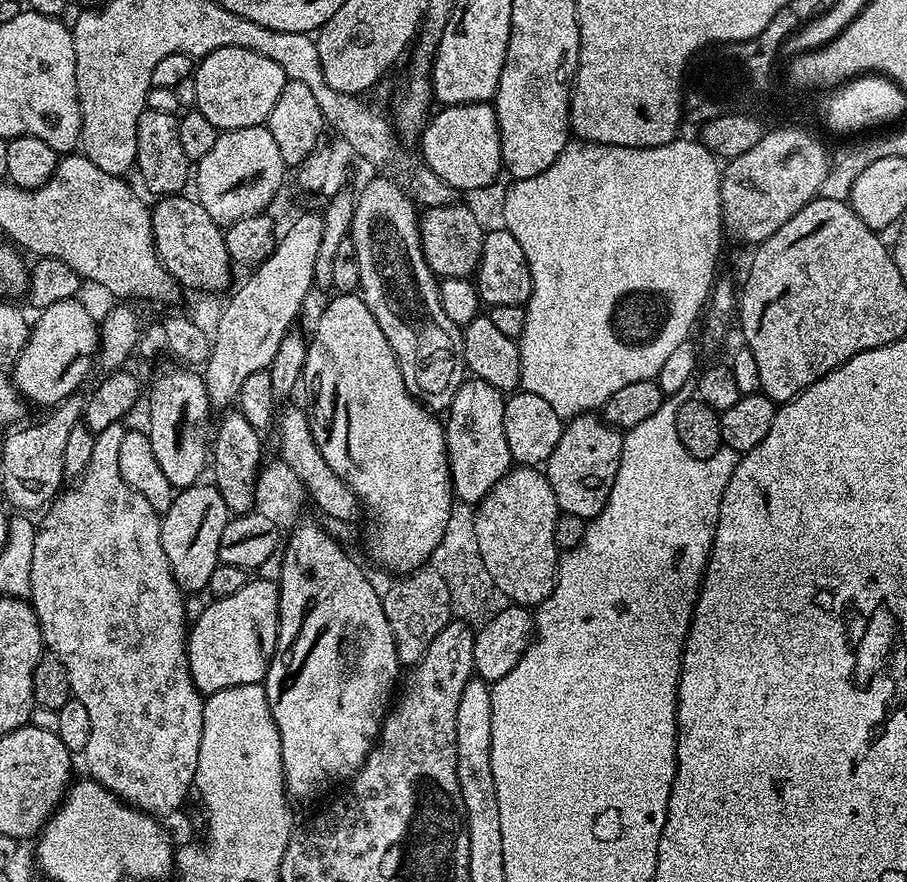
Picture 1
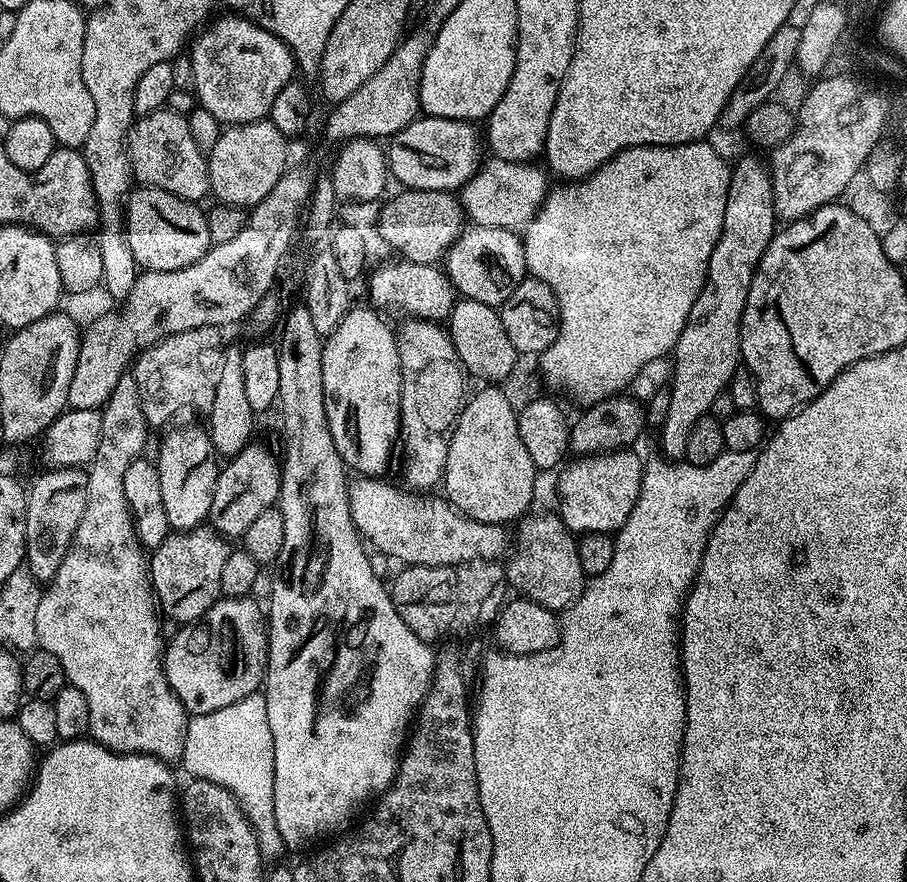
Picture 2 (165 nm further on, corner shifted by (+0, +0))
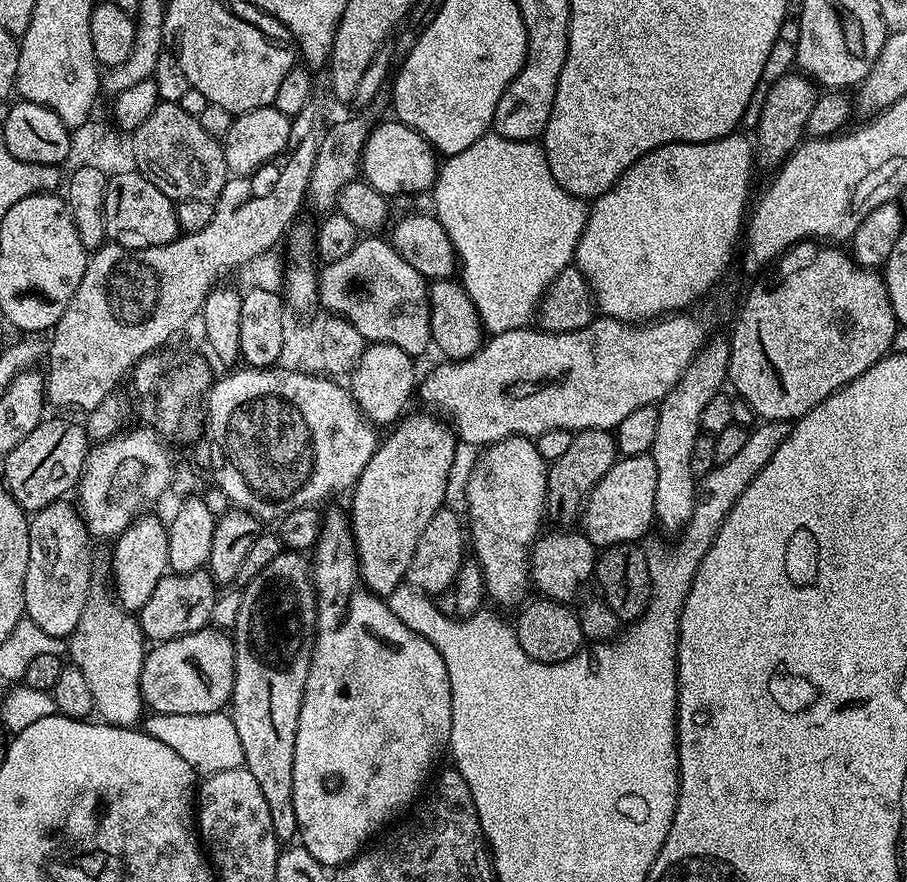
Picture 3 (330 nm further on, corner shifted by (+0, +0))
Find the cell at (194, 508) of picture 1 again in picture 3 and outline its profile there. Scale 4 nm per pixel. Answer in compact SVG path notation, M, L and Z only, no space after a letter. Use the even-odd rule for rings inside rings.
M207 571L165 574L154 586L154 594L146 598L146 606L138 609L140 629L149 641L159 642L207 628L217 597L218 586Z

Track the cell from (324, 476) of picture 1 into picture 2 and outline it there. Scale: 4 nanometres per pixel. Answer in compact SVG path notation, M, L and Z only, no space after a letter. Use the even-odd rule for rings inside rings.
M384 478L356 479L348 486L354 526L373 549L376 547L378 551L401 560L401 565L425 564L452 568L468 566L477 560L500 562L509 555L509 529L503 524L470 520L463 512L456 511L447 499L427 500L424 494L404 493L387 484Z

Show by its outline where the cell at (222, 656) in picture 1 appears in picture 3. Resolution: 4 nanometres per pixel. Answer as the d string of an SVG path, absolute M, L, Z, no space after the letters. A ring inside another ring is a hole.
M212 626L173 640L159 641L147 649L140 675L140 693L145 705L152 708L153 713L162 714L210 714L221 711L232 699L235 657L233 637L227 631L217 630Z

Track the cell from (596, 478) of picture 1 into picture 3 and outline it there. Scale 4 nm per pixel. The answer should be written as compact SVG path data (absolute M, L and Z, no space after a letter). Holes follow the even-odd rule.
M650 454L626 456L617 459L616 465L592 487L592 493L584 502L582 531L590 543L597 549L609 548L612 544L631 544L643 541L648 527L653 527L656 511L654 510L654 490L658 486L658 469Z

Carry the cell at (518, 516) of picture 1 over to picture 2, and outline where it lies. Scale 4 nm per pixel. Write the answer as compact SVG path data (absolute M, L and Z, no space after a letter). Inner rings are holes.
M559 515L536 516L527 520L519 525L520 553L507 561L507 579L511 583L513 580L527 599L546 606L551 612L563 613L584 593L586 587L586 577L578 558L577 537L569 532Z

